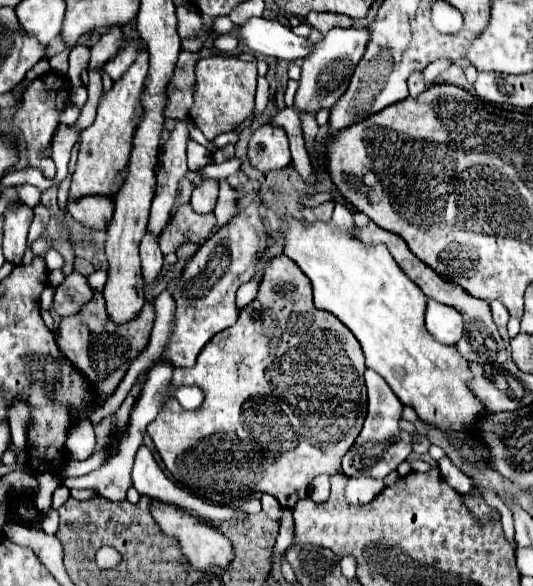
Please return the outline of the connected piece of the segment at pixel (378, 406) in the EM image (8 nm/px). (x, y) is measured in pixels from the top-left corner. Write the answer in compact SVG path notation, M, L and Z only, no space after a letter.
M367 368L365 370L365 386L367 386L367 396L369 396L367 418L363 424L363 432L357 436L355 444L349 448L349 452L343 458L343 474L351 476L351 478L367 476L367 478L383 480L389 472L393 472L411 454L411 438L403 438L403 430L399 426L403 404L393 394L389 384L375 370Z

